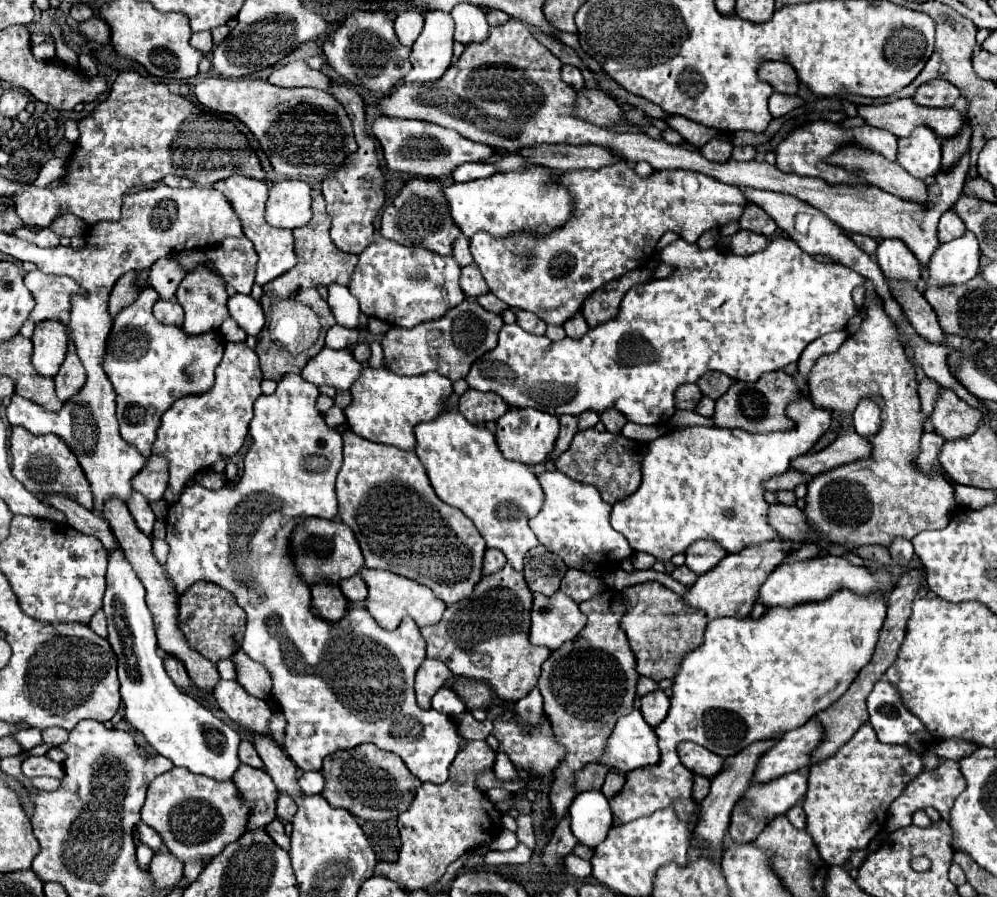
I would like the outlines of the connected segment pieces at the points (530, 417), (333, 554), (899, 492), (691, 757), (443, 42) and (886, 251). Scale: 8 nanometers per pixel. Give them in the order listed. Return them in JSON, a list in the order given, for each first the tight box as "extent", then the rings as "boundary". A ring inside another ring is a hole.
[{"extent":[495,408,559,464],"boundary":[[[509,408],[505,416],[497,420],[495,440],[501,454],[507,460],[521,462],[521,464],[543,464],[547,456],[553,452],[555,440],[559,436],[559,418],[535,408]]]},{"extent":[291,518,363,584],"boundary":[[[307,518],[305,524],[297,526],[291,538],[291,554],[299,574],[307,584],[313,582],[333,582],[337,584],[343,578],[349,578],[363,568],[363,554],[355,540],[355,534],[349,526],[339,520],[321,520],[321,518]]]},{"extent":[805,280,955,550],"boundary":[[[867,280],[865,282],[865,308],[867,316],[857,334],[849,336],[845,344],[835,352],[821,356],[811,374],[809,374],[809,396],[815,406],[827,408],[833,412],[853,412],[861,398],[873,398],[881,404],[881,428],[871,438],[873,444],[873,458],[863,458],[825,474],[819,474],[807,482],[807,496],[805,496],[805,518],[815,528],[815,534],[827,538],[827,542],[845,546],[849,550],[859,546],[889,546],[893,538],[913,538],[923,530],[941,530],[949,524],[955,500],[953,500],[953,486],[941,474],[925,474],[915,464],[919,454],[919,440],[923,434],[923,414],[921,402],[917,396],[917,380],[913,378],[913,366],[909,366],[909,358],[905,358],[905,350],[901,350],[901,342],[897,342],[897,330],[893,330],[891,318],[883,310],[883,302],[877,298],[875,286]]]},{"extent":[679,742,723,778],"boundary":[[[683,742],[679,746],[679,758],[681,758],[681,764],[693,772],[693,774],[699,774],[699,776],[705,776],[705,778],[713,778],[715,774],[719,774],[721,766],[723,766],[723,758],[709,752],[707,748],[701,748],[693,742]]]},{"extent":[405,10,453,82],"boundary":[[[441,10],[425,12],[425,26],[411,50],[411,72],[405,82],[435,82],[453,58],[453,18]]]},{"extent":[877,240,921,284],"boundary":[[[883,240],[877,246],[877,262],[883,274],[891,280],[907,280],[913,284],[921,282],[921,264],[917,262],[915,254],[901,242],[901,240]]]}]

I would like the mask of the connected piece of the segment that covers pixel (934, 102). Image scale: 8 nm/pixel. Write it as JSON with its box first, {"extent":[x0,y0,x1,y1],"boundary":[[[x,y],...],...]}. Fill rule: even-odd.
{"extent":[913,80,961,108],"boundary":[[[929,80],[917,88],[913,100],[929,108],[949,108],[957,102],[961,92],[947,80]]]}

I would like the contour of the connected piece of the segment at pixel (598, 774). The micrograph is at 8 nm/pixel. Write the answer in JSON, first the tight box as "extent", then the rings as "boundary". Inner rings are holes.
{"extent":[577,764,607,790],"boundary":[[[589,764],[577,774],[577,788],[579,790],[597,790],[603,786],[603,780],[607,776],[607,770],[603,764]]]}

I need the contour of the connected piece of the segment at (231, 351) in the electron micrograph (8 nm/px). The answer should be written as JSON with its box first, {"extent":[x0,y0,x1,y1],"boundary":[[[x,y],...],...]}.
{"extent":[153,342,263,502],"boundary":[[[227,342],[223,360],[215,368],[215,384],[205,394],[191,394],[177,400],[163,414],[153,454],[163,454],[169,460],[169,488],[167,496],[163,496],[167,502],[175,502],[197,472],[211,468],[221,456],[231,458],[239,452],[253,418],[253,402],[261,396],[261,380],[263,374],[255,350],[245,342]]]}

